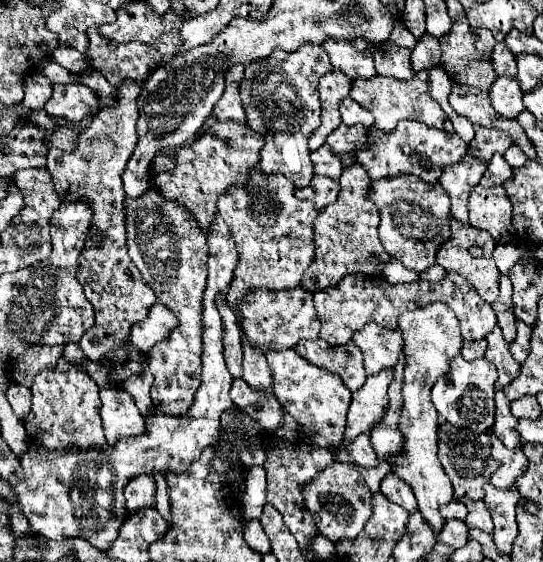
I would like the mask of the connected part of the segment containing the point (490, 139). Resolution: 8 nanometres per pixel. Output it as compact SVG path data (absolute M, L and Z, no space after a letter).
M477 127L475 129L475 137L469 143L467 155L473 155L473 159L481 159L481 161L487 163L491 159L491 155L495 155L495 153L501 153L503 155L511 143L513 141L503 131Z

